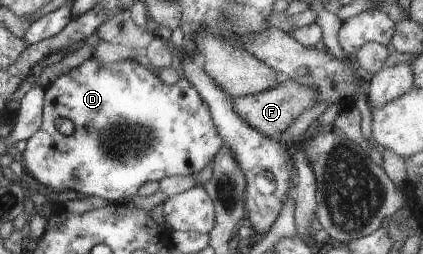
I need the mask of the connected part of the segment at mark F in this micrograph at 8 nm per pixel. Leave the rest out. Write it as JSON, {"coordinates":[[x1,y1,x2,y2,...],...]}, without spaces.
{"coordinates":[[286,79,284,82,278,83,275,88,268,88,253,95,236,97,232,101,235,113,241,116,242,120,247,122,247,125,275,141,279,134,292,124,292,120,302,114,306,108,310,108,316,103,315,90,302,86,292,79]]}

